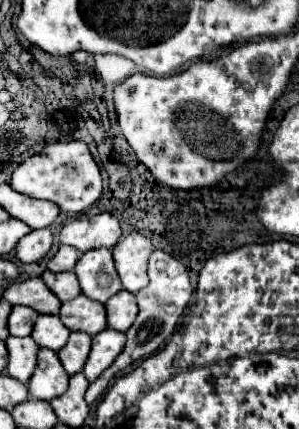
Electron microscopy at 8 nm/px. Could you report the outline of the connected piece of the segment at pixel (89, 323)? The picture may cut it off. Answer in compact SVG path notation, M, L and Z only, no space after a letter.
M79 295L71 301L65 301L59 309L59 319L71 331L83 331L87 335L101 333L107 329L105 305L97 303L85 295Z

